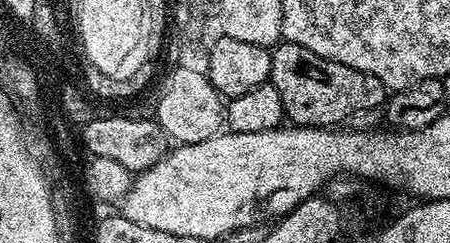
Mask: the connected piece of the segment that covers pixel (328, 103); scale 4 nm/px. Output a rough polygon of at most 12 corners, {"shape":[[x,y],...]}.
{"shape":[[297,43],[271,48],[287,122],[335,128],[381,106],[373,75]]}

